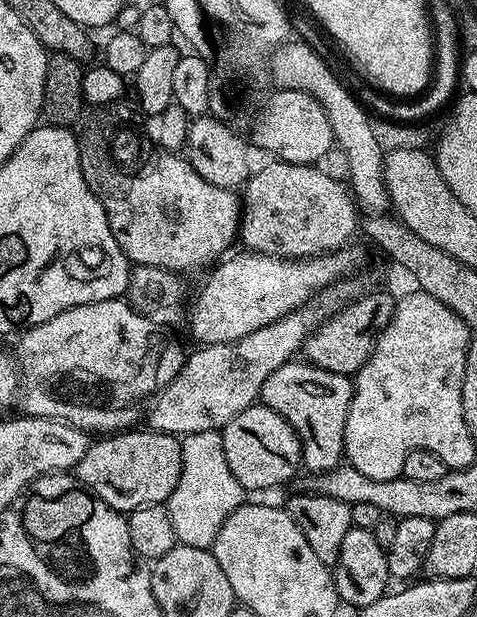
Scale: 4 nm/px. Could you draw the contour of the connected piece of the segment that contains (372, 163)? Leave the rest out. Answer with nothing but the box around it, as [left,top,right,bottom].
[281,39,391,214]

